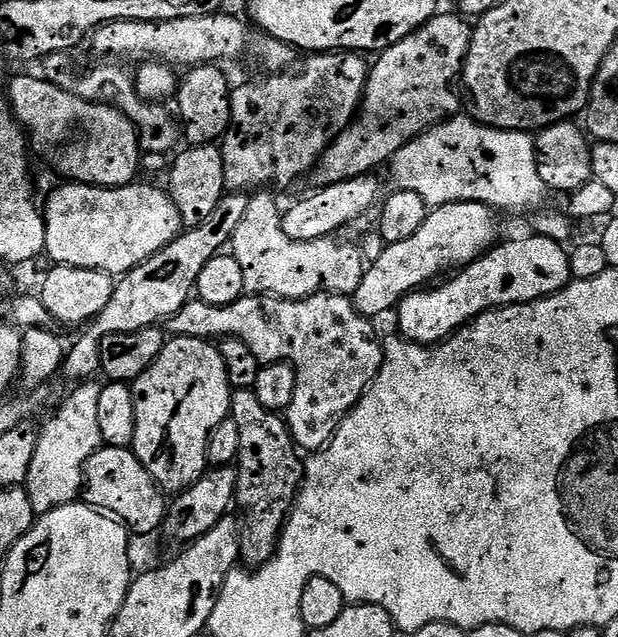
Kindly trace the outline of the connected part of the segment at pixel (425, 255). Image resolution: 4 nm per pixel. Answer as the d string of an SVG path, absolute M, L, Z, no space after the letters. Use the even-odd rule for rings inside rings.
M450 203L428 210L425 225L421 225L413 237L386 244L382 248L384 251L375 260L370 260L353 294L355 308L368 319L378 320L378 315L394 312L399 302L412 291L426 288L434 275L462 269L475 262L496 246L500 238L495 215L496 212L484 203Z

